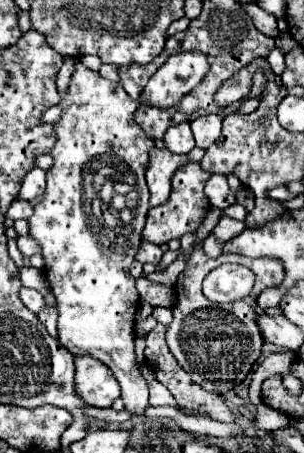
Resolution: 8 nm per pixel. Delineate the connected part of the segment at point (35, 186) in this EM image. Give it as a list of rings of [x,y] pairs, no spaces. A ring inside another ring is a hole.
[[[33,169],[25,175],[21,189],[19,189],[19,199],[33,201],[45,191],[45,171],[43,169]]]

